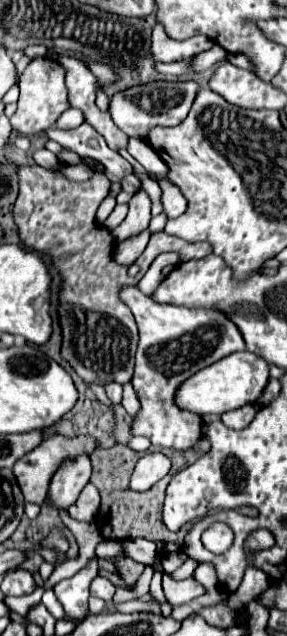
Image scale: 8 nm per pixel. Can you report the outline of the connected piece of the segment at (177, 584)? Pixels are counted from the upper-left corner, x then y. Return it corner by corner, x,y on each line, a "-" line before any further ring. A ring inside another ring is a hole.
164,575
162,581
164,593
166,593
166,601
170,605
182,605
182,603
190,603
196,597
202,597
206,593
206,589
196,583
194,579
184,579
184,581
172,581
168,575

